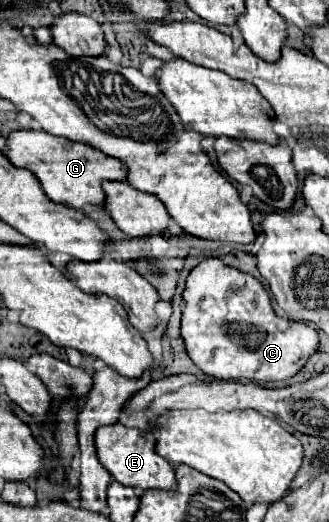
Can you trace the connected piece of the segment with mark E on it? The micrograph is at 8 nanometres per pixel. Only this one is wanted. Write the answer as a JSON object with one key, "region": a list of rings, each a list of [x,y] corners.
{"region":[[[112,423],[112,427],[100,427],[100,431],[96,431],[96,453],[100,465],[108,469],[118,483],[138,489],[176,489],[174,469],[154,451],[154,443],[156,435],[152,431],[126,427],[122,423]]]}

